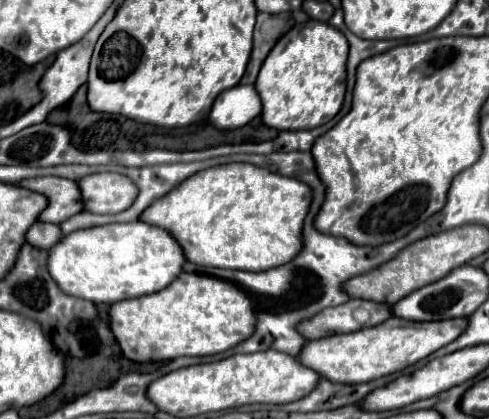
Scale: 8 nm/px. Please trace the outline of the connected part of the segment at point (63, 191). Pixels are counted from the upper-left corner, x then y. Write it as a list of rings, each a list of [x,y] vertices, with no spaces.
[[[37,177],[37,179],[25,179],[19,185],[49,197],[49,207],[39,215],[39,221],[59,225],[69,217],[85,211],[77,181],[61,177]]]

